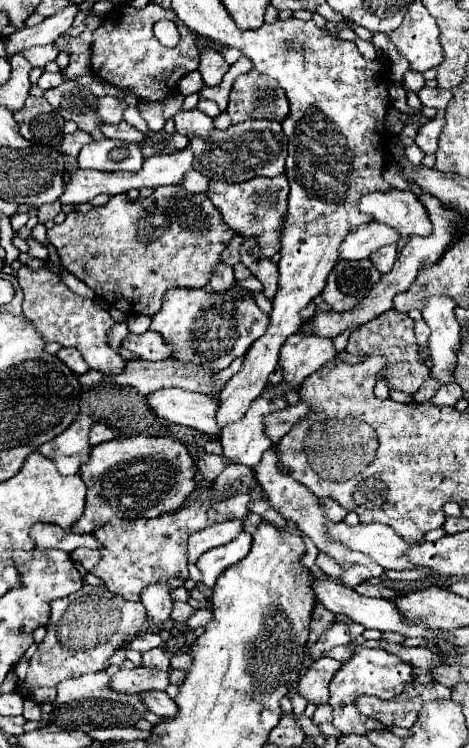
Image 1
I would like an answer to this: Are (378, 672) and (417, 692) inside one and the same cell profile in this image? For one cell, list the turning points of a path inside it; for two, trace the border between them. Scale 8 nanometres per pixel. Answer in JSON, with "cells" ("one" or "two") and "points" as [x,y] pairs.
{"cells":"two","points":[[361,714],[354,705],[355,700],[359,696],[369,695],[382,698],[383,700],[393,699],[415,681]]}

